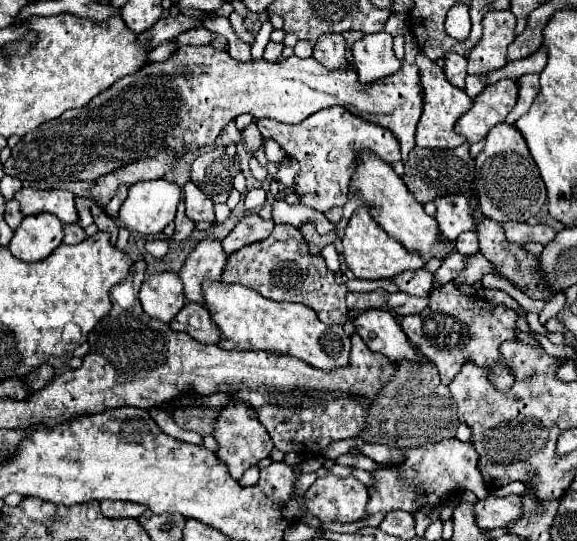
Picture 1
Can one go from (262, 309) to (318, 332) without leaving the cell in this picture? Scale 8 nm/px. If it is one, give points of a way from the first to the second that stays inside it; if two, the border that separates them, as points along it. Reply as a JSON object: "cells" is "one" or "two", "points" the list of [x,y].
{"cells":"one","points":[[291,316]]}

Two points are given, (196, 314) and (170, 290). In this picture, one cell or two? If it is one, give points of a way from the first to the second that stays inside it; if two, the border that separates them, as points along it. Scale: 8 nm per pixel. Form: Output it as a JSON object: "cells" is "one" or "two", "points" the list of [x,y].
{"cells":"two","points":[[169,325],[169,322],[181,311],[181,308],[184,308],[186,301]]}

